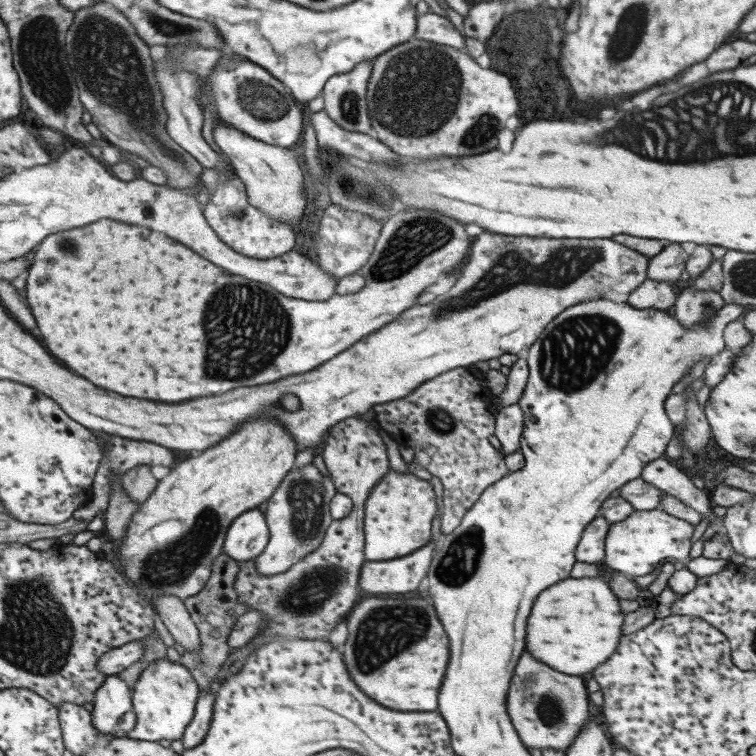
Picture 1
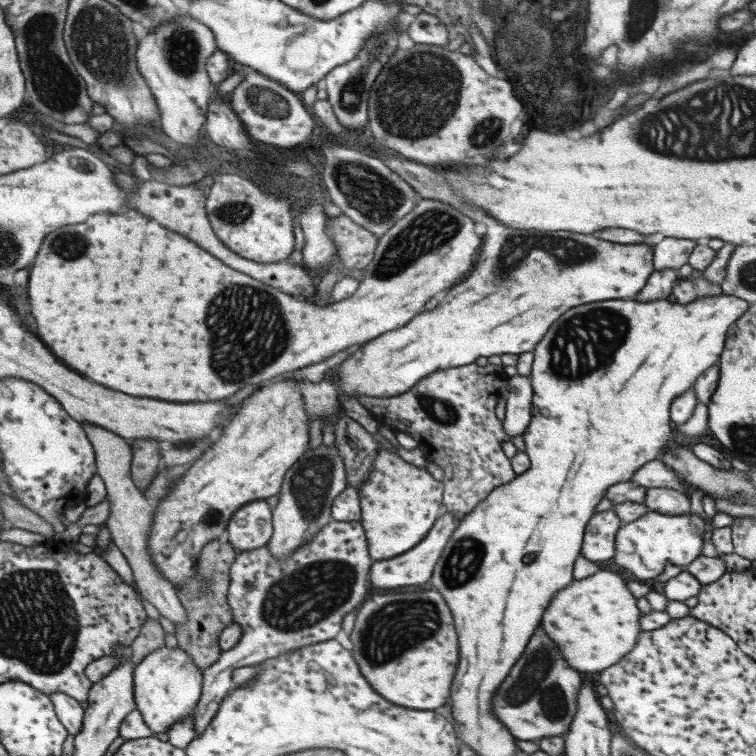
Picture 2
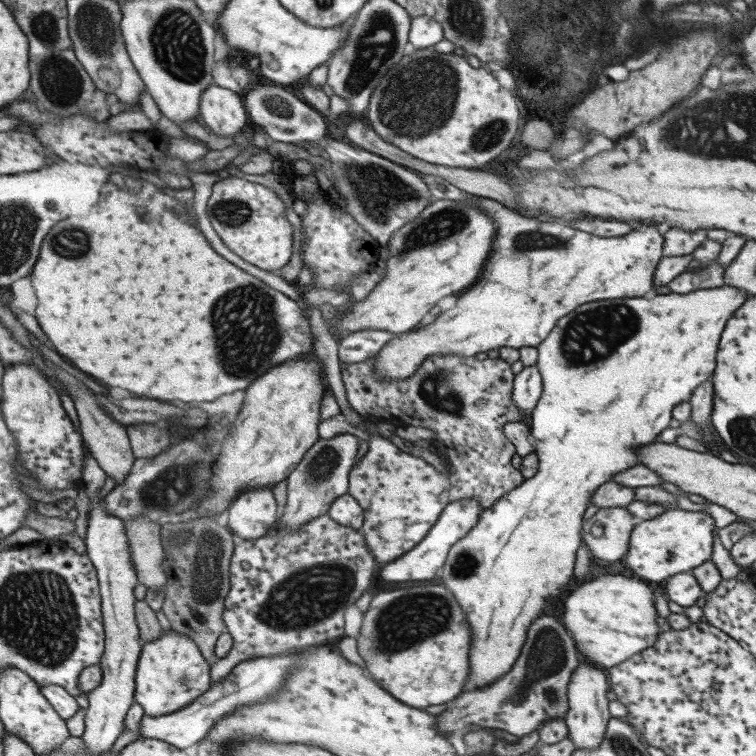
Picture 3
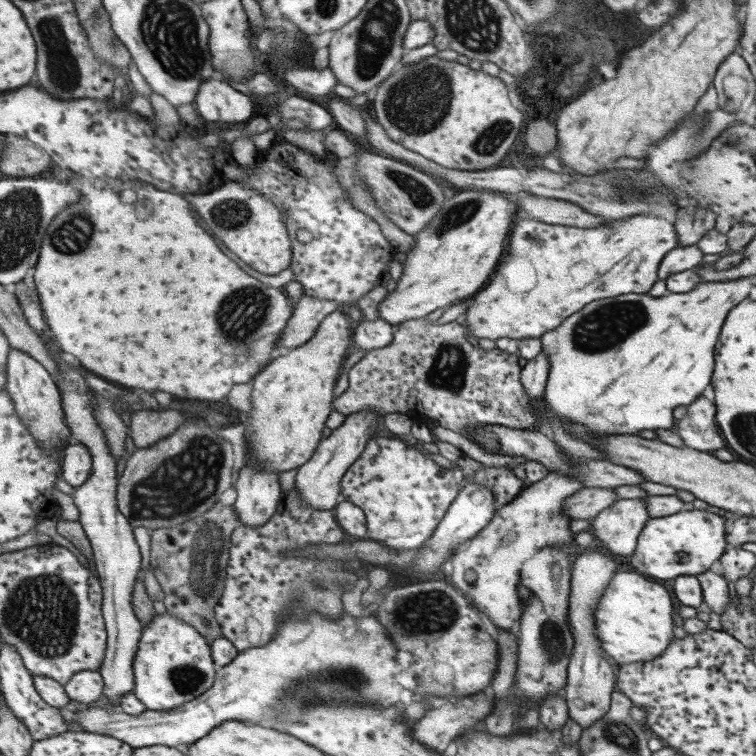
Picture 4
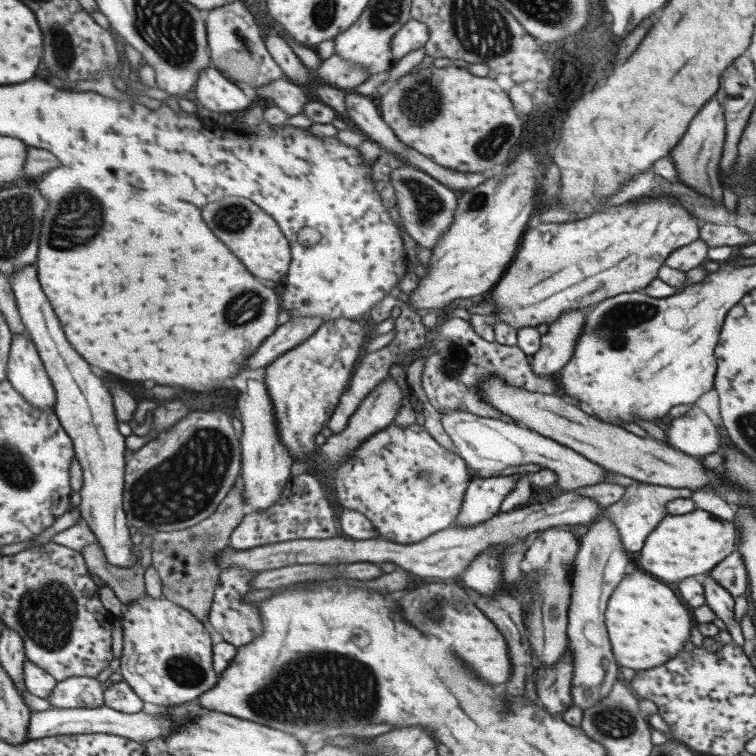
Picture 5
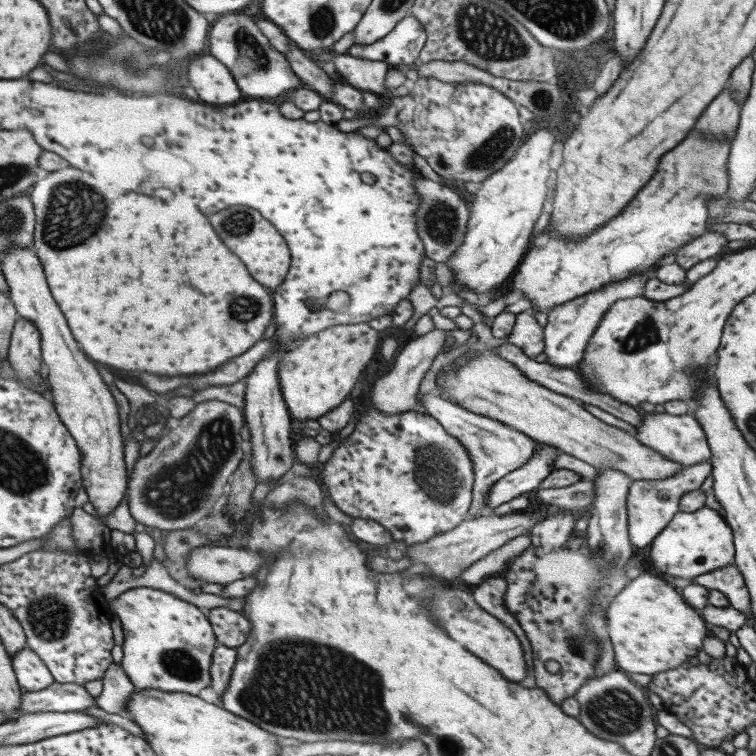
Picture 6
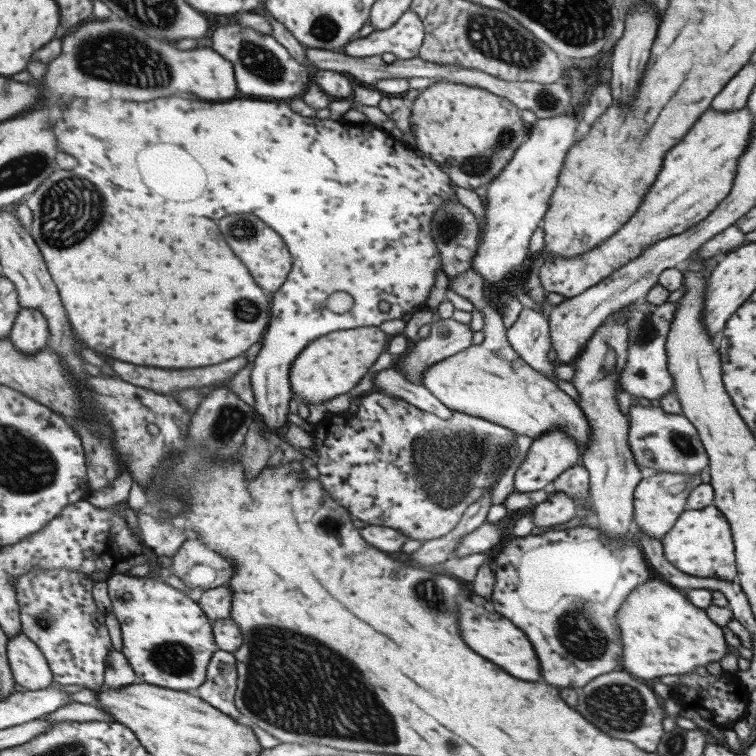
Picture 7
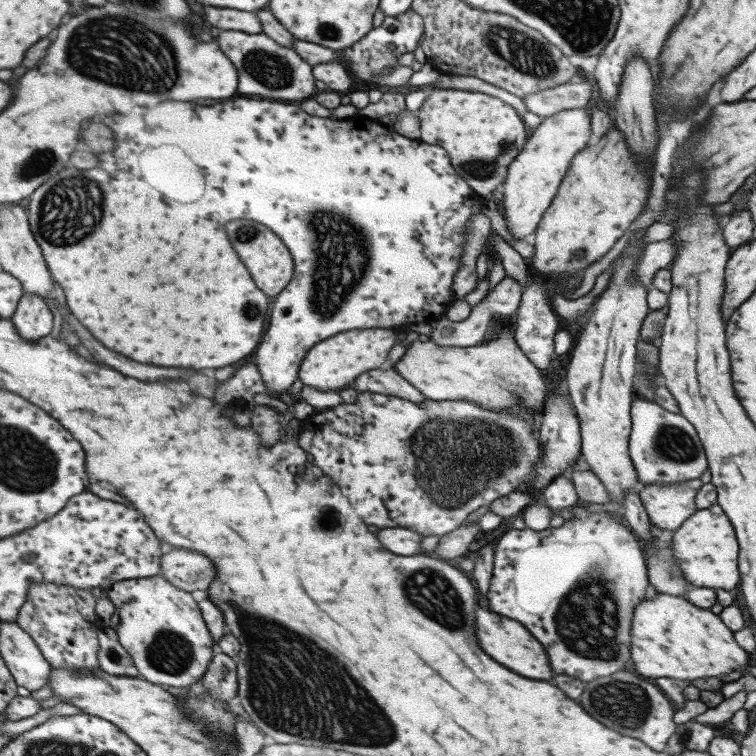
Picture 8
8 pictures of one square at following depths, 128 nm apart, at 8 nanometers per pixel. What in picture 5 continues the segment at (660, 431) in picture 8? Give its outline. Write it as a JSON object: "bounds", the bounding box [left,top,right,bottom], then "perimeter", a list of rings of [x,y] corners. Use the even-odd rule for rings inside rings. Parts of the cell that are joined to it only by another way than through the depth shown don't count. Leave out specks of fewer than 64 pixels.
{"bounds":[661,408,721,458],"perimeter":[[[699,408],[673,418],[665,436],[661,442],[688,456],[703,458],[721,450],[718,428]]]}

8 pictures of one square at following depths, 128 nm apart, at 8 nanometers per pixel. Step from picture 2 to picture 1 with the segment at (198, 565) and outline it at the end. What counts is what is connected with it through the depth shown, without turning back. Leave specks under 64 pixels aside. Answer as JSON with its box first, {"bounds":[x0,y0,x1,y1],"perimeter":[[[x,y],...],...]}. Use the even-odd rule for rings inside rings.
{"bounds":[179,552,249,694],"perimeter":[[[219,552],[211,562],[211,576],[208,576],[203,588],[195,596],[189,596],[182,601],[185,610],[197,627],[200,648],[195,653],[187,653],[184,650],[179,662],[183,668],[187,668],[187,672],[195,680],[200,694],[211,690],[213,682],[217,678],[217,672],[229,654],[230,646],[227,645],[227,634],[229,634],[231,626],[237,622],[239,616],[249,611],[247,603],[237,599],[237,591],[233,588],[237,572],[239,569],[236,560],[227,556],[225,552]]]}

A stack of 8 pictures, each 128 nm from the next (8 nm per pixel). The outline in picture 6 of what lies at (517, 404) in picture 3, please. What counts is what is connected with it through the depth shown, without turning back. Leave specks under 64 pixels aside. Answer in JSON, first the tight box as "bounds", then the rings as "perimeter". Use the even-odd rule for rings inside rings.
{"bounds":[542,264,659,368],"perimeter":[[[655,264],[651,270],[647,270],[643,274],[633,274],[629,278],[625,278],[625,280],[607,284],[600,290],[583,294],[583,296],[551,308],[547,312],[546,324],[542,327],[545,363],[559,368],[577,366],[589,337],[595,332],[599,319],[603,318],[605,311],[613,305],[615,300],[633,298],[639,295],[639,291],[643,291],[643,285],[645,285],[648,278],[654,275],[657,267],[659,267],[659,264]]]}

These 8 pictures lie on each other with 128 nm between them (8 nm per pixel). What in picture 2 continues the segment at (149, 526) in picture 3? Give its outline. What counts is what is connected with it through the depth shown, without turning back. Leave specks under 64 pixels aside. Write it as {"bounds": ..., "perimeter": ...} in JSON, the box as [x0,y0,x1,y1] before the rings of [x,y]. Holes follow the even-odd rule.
{"bounds":[81,423,185,626],"perimeter":[[[81,423],[81,428],[92,445],[96,466],[96,473],[87,482],[87,498],[83,502],[86,507],[93,507],[105,498],[105,494],[109,496],[110,510],[103,524],[107,526],[107,530],[111,534],[111,541],[123,554],[131,569],[138,595],[152,604],[158,614],[165,616],[173,625],[182,626],[185,622],[185,609],[177,599],[178,594],[175,592],[175,587],[157,572],[157,568],[151,562],[149,550],[147,550],[147,529],[151,525],[155,507],[147,503],[145,496],[133,484],[130,472],[132,454],[129,441],[116,436],[105,428],[93,426],[93,424]]]}

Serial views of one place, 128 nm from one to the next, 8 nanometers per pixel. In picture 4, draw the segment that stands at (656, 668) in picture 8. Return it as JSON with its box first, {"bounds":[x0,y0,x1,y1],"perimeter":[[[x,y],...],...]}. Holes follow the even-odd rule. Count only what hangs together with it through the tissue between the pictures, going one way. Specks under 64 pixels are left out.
{"bounds":[593,572,673,665],"perimeter":[[[615,572],[595,604],[593,620],[599,648],[619,665],[653,660],[667,649],[673,637],[671,600],[661,582],[629,572]]]}

